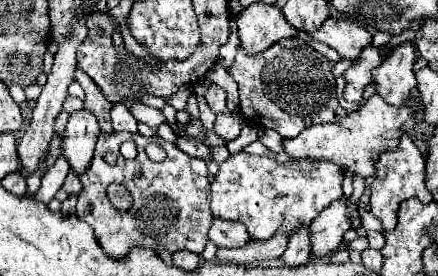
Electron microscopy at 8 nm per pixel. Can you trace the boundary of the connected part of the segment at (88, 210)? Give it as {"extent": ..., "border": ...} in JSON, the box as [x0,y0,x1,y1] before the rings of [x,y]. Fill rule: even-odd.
{"extent":[76,133,214,259],"border":[[[100,133],[92,165],[84,175],[80,175],[84,189],[78,195],[76,215],[94,229],[102,249],[114,259],[122,259],[124,255],[130,253],[132,247],[148,247],[154,249],[156,253],[160,253],[162,249],[168,249],[170,253],[178,249],[186,249],[200,255],[208,241],[208,229],[214,217],[210,217],[210,203],[208,203],[210,183],[206,179],[208,175],[206,163],[202,159],[194,159],[182,153],[174,143],[164,143],[160,137],[158,143],[164,145],[168,157],[162,163],[154,163],[144,153],[144,147],[152,141],[156,141],[156,137],[148,139],[140,133],[136,135]],[[128,139],[132,139],[138,147],[138,155],[132,161],[120,155],[120,145]],[[106,151],[116,153],[118,161],[114,167],[104,163],[102,157]],[[138,171],[142,173],[142,177],[136,177]],[[110,183],[120,183],[132,193],[134,205],[128,213],[118,213],[116,209],[112,209],[112,203],[106,197],[106,187]]]}

